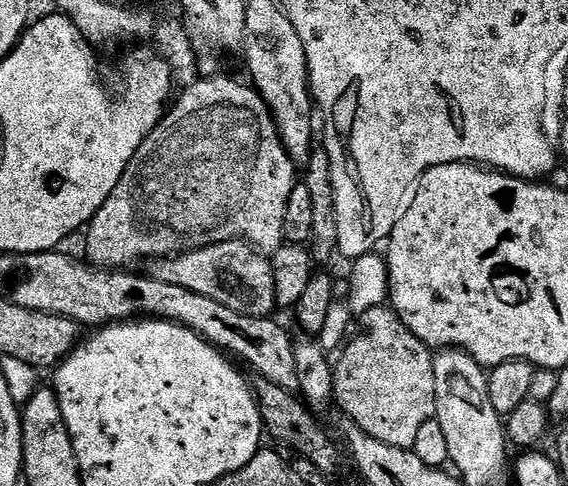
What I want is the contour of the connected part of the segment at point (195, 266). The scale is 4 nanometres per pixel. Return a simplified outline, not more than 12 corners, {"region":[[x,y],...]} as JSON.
{"region":[[247,241],[161,258],[158,281],[240,315],[279,308],[273,260]]}

